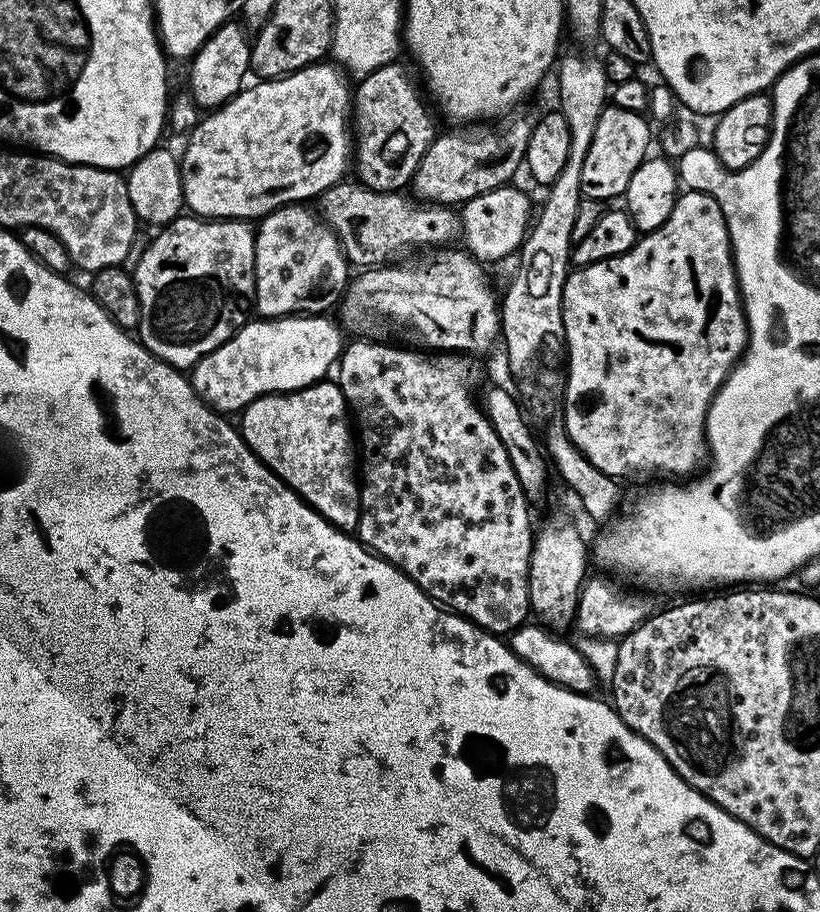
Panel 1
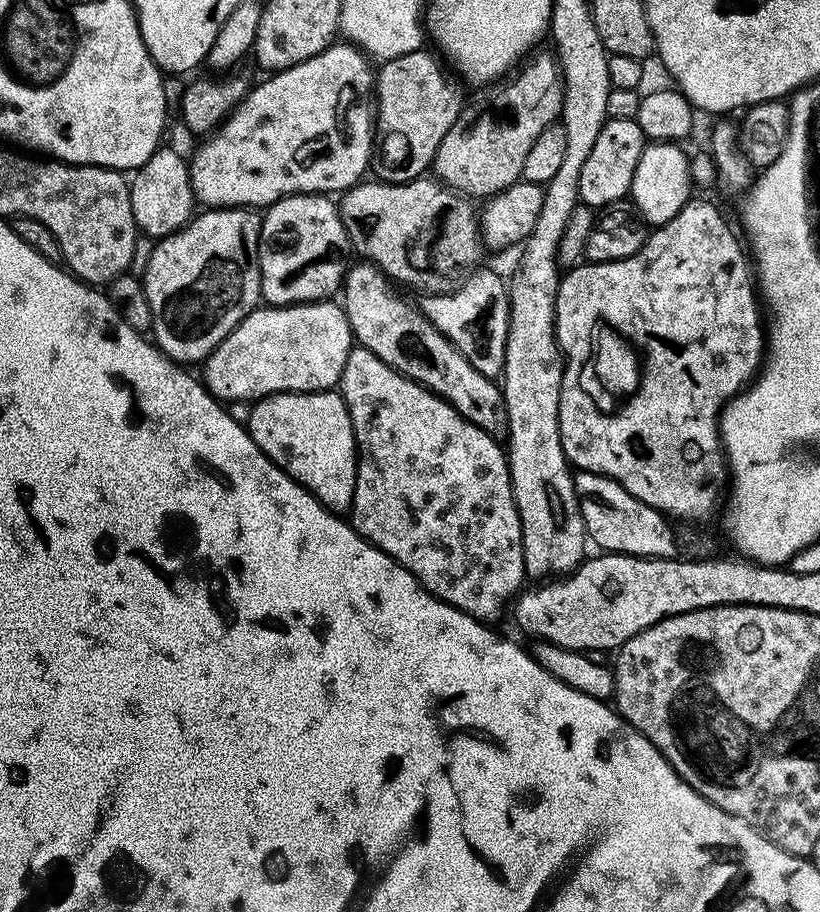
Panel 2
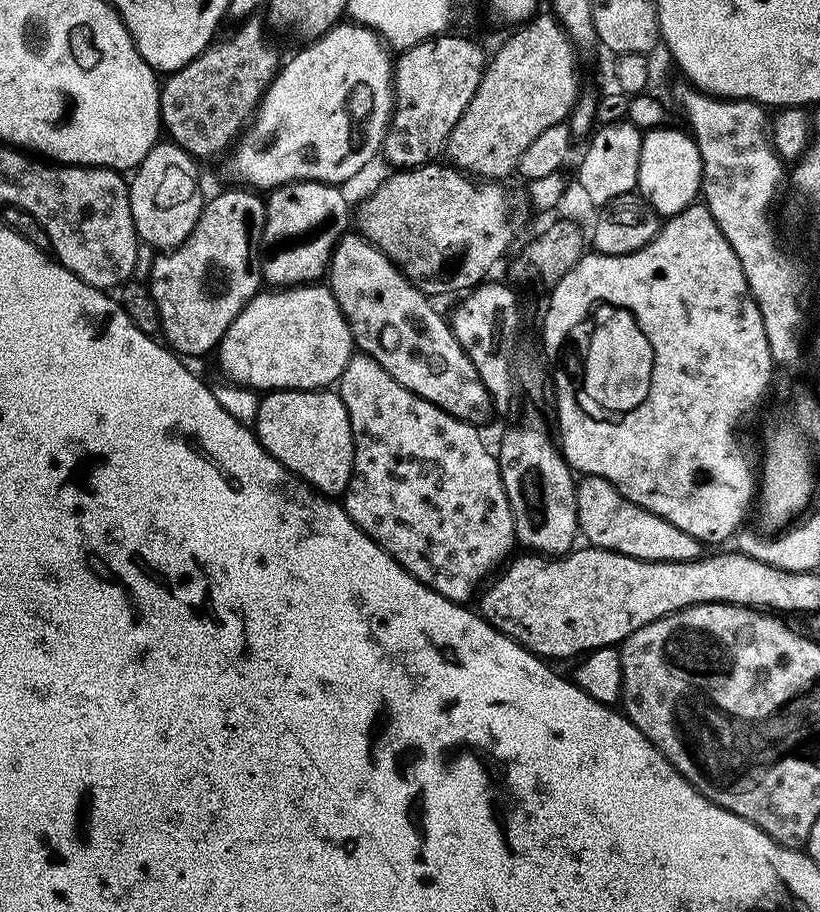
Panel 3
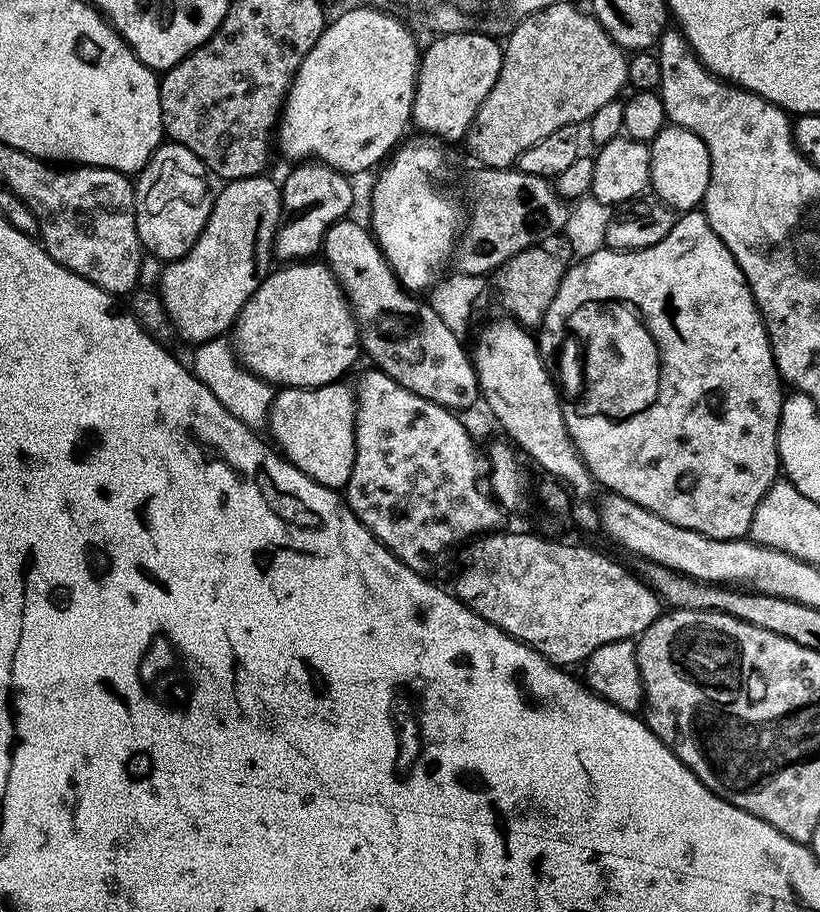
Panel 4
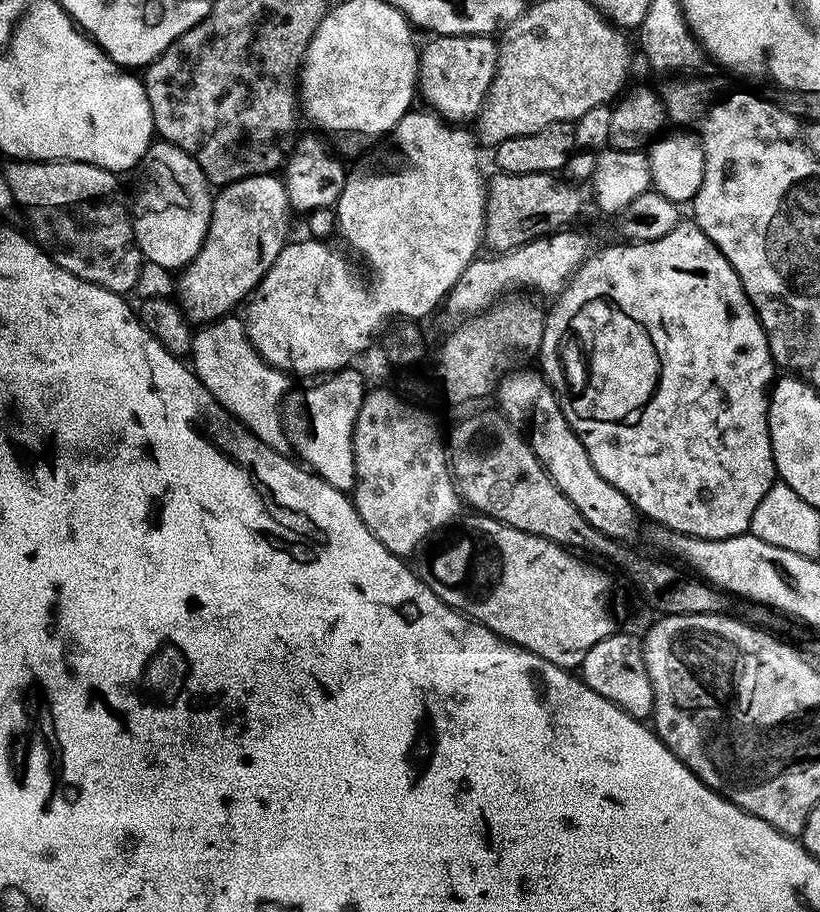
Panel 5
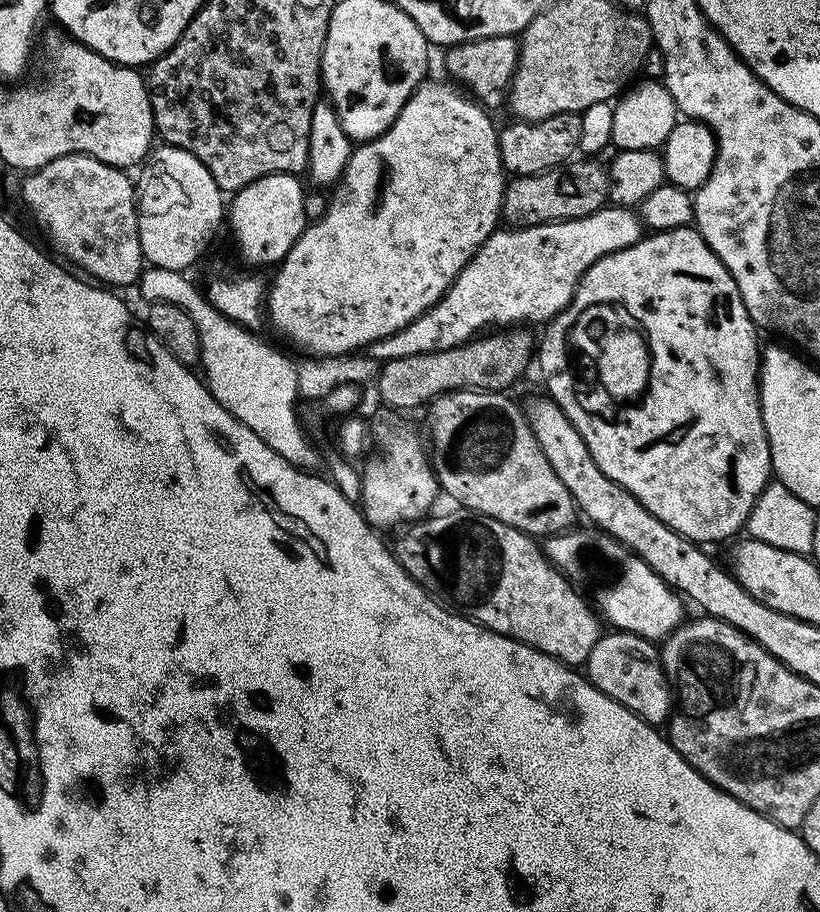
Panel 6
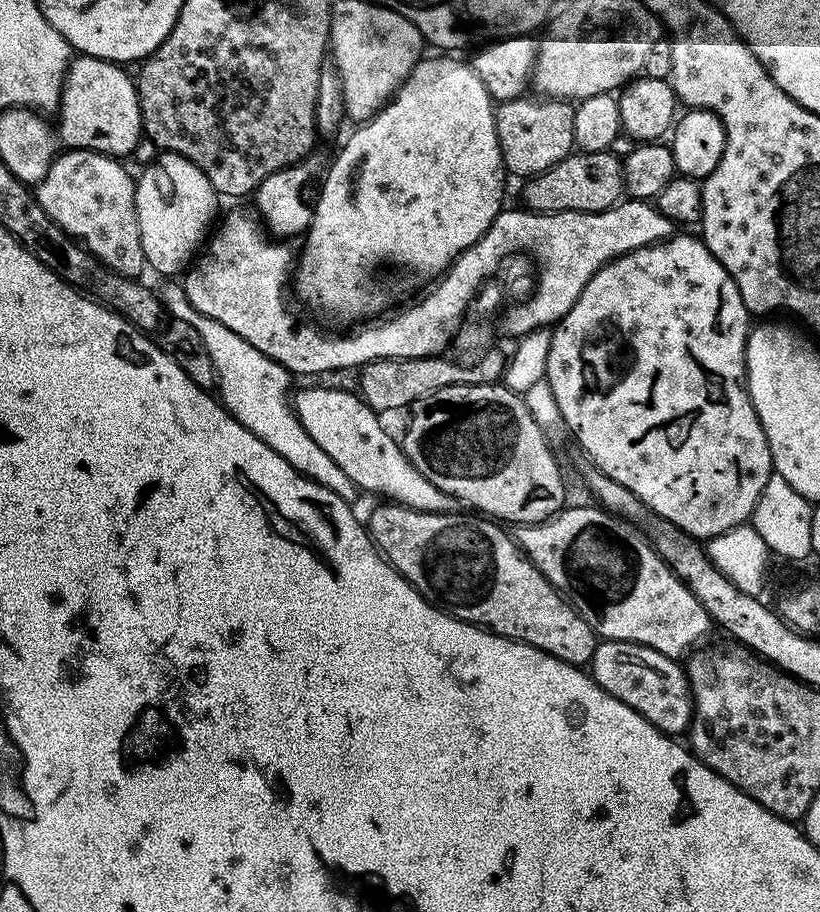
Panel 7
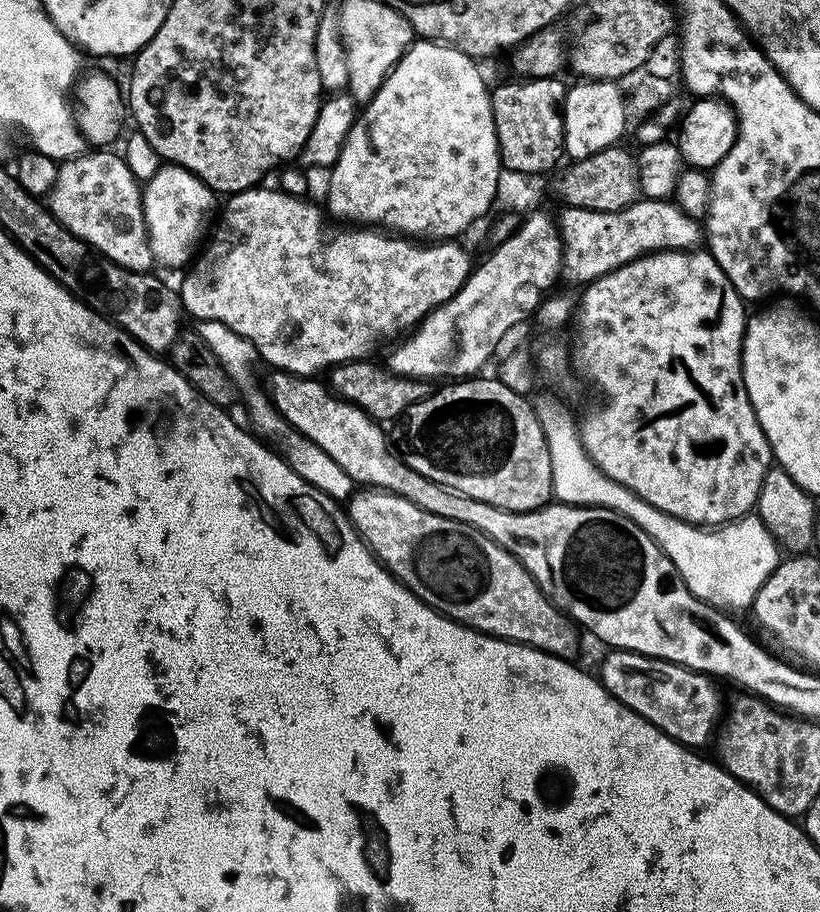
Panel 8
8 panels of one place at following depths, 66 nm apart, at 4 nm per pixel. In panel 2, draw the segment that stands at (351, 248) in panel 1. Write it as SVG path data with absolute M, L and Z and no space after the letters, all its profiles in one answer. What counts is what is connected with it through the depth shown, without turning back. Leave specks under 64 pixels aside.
M435 178L401 184L369 180L369 184L361 182L349 188L338 200L342 226L349 245L360 255L357 257L379 268L397 285L421 288L424 294L461 287L464 277L481 263L481 230L478 208L472 205L475 203Z

